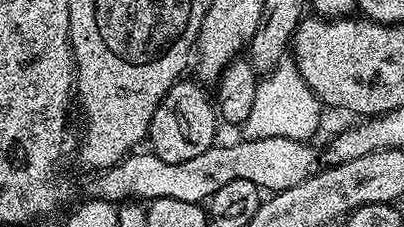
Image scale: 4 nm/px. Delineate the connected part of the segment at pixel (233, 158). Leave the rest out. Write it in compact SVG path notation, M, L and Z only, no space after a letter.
M275 137L241 139L238 142L231 145L216 143L200 156L175 163L161 160L152 151L134 152L106 168L100 174L102 176L90 185L88 194L92 198L114 203L130 199L171 199L200 204L210 199L213 193L229 181L237 179L253 181L271 193L284 191L314 175L321 165L312 144L304 140Z

